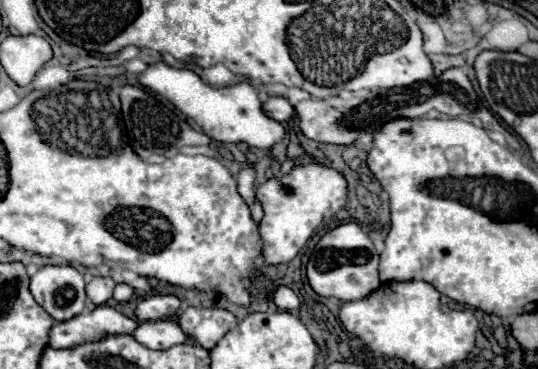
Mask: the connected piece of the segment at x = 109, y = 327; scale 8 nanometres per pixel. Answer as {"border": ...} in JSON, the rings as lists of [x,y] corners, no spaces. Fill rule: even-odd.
{"border":[[[96,306],[92,312],[82,312],[80,316],[74,316],[72,320],[64,320],[64,322],[54,322],[48,336],[50,336],[50,346],[52,348],[72,348],[80,342],[88,342],[88,340],[100,340],[106,334],[132,334],[136,328],[140,326],[138,320],[134,318],[126,318],[124,314],[116,312],[110,306]]]}

